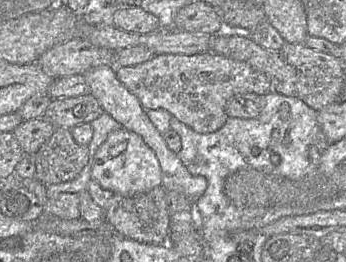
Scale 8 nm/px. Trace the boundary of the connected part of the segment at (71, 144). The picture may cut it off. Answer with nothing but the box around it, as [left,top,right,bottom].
[33,127,89,186]

